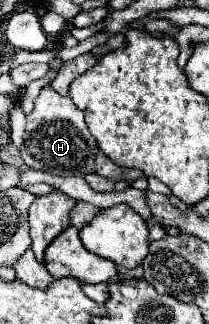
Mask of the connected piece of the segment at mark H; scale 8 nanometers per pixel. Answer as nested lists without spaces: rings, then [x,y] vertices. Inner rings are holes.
[[[46,84],[34,100],[34,110],[26,114],[26,144],[18,152],[24,164],[34,170],[56,170],[64,176],[90,174],[98,150],[100,148],[84,122],[84,112],[78,110],[70,98],[60,96]]]

